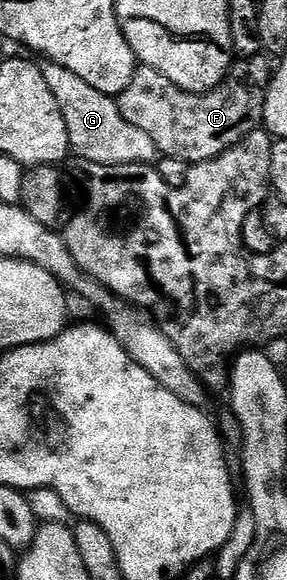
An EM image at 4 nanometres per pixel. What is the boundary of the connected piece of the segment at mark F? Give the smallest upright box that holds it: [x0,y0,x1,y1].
[118,55,270,163]

